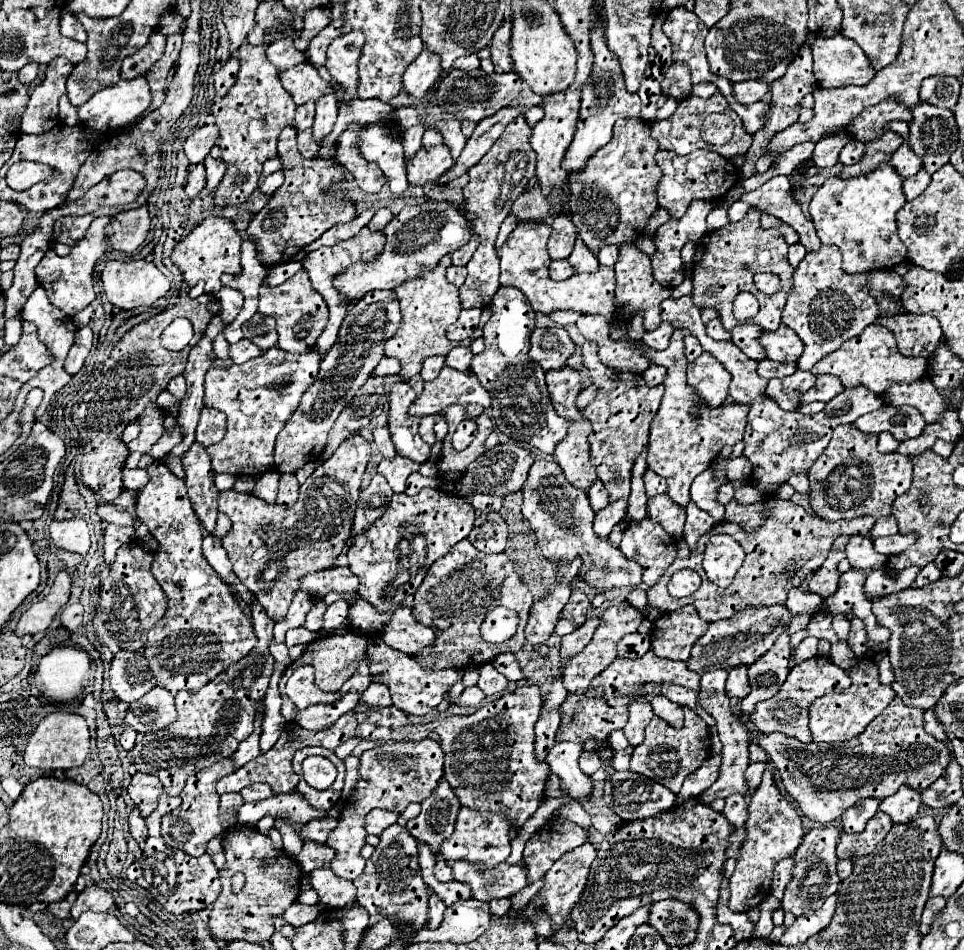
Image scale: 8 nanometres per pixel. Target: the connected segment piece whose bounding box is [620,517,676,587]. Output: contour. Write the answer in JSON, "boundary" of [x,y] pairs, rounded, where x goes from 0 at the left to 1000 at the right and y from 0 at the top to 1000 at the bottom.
{"boundary":[[[670,544],[662,553],[654,553],[647,559],[647,565],[643,569],[643,580],[666,595],[668,603],[668,616],[676,618],[687,603],[695,597],[695,593],[701,586],[701,576],[697,565],[687,557],[674,551]]]}

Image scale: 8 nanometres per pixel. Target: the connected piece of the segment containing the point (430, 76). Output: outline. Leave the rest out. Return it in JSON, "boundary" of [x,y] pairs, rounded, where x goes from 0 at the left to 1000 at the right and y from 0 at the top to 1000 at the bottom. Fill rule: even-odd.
{"boundary":[[[440,52],[434,58],[434,62],[429,62],[419,75],[419,85],[417,85],[419,96],[432,104],[438,104],[450,92],[456,79],[459,79],[459,73],[454,66],[454,58]]]}

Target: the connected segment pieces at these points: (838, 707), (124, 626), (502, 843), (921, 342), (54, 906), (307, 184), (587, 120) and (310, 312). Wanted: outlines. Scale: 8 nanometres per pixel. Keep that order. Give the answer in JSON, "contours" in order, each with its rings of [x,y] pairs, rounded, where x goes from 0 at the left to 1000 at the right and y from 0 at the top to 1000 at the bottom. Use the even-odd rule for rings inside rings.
{"contours":[[[[892,694],[890,702],[886,706],[880,706],[884,721],[876,727],[861,729],[853,736],[846,736],[840,742],[840,769],[842,769],[842,780],[855,780],[855,782],[871,782],[880,780],[888,774],[892,774],[900,761],[911,755],[927,736],[925,723],[919,723],[911,719],[911,702],[905,694]]],[[[129,574],[122,578],[114,603],[104,614],[100,645],[98,645],[98,668],[116,687],[122,685],[149,685],[151,666],[170,649],[174,628],[156,603],[158,582],[147,580],[143,574]]],[[[479,849],[473,862],[471,879],[459,887],[459,896],[454,898],[456,904],[483,905],[488,908],[498,908],[500,915],[515,913],[517,908],[525,906],[529,900],[529,864],[525,854],[492,854]]],[[[934,329],[915,334],[913,342],[921,344],[932,361],[932,369],[940,376],[965,376],[977,359],[975,340],[965,332]]],[[[79,938],[71,940],[64,948],[58,948],[58,951],[52,951],[50,953],[50,959],[56,963],[56,965],[62,965],[62,967],[71,967],[73,965],[73,957],[75,957],[75,951],[79,946]]],[[[307,134],[293,136],[287,158],[297,191],[257,237],[257,245],[266,256],[266,271],[276,281],[301,275],[311,262],[328,254],[336,243],[351,235],[361,235],[369,228],[365,214],[338,209],[338,197],[342,197],[342,193],[351,193],[355,182],[344,167],[313,167],[311,159],[307,157]]],[[[622,18],[616,20],[616,28],[612,35],[612,49],[616,56],[616,68],[614,77],[606,89],[604,96],[604,111],[602,111],[602,125],[600,125],[600,136],[593,146],[593,153],[583,169],[583,174],[589,180],[600,180],[604,174],[616,163],[618,157],[627,155],[633,144],[635,144],[635,134],[639,125],[643,123],[664,123],[664,102],[660,98],[651,98],[647,92],[645,75],[641,60],[631,52],[629,39],[627,39],[627,22]]],[[[311,283],[305,292],[301,292],[297,298],[293,298],[288,302],[278,302],[276,298],[272,298],[268,329],[280,332],[286,336],[286,348],[288,348],[286,363],[301,372],[322,369],[328,363],[328,357],[334,351],[336,342],[340,340],[338,317],[334,315],[334,311],[330,306],[326,306],[315,283]]]]}

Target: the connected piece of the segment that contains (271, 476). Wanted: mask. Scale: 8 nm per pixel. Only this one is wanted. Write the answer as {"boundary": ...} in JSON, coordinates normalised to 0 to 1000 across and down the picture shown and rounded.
{"boundary":[[[278,496],[278,498],[274,498],[270,504],[266,504],[263,521],[270,523],[270,525],[274,525],[276,529],[286,529],[288,504],[290,504],[290,498],[286,498],[286,496]]]}

